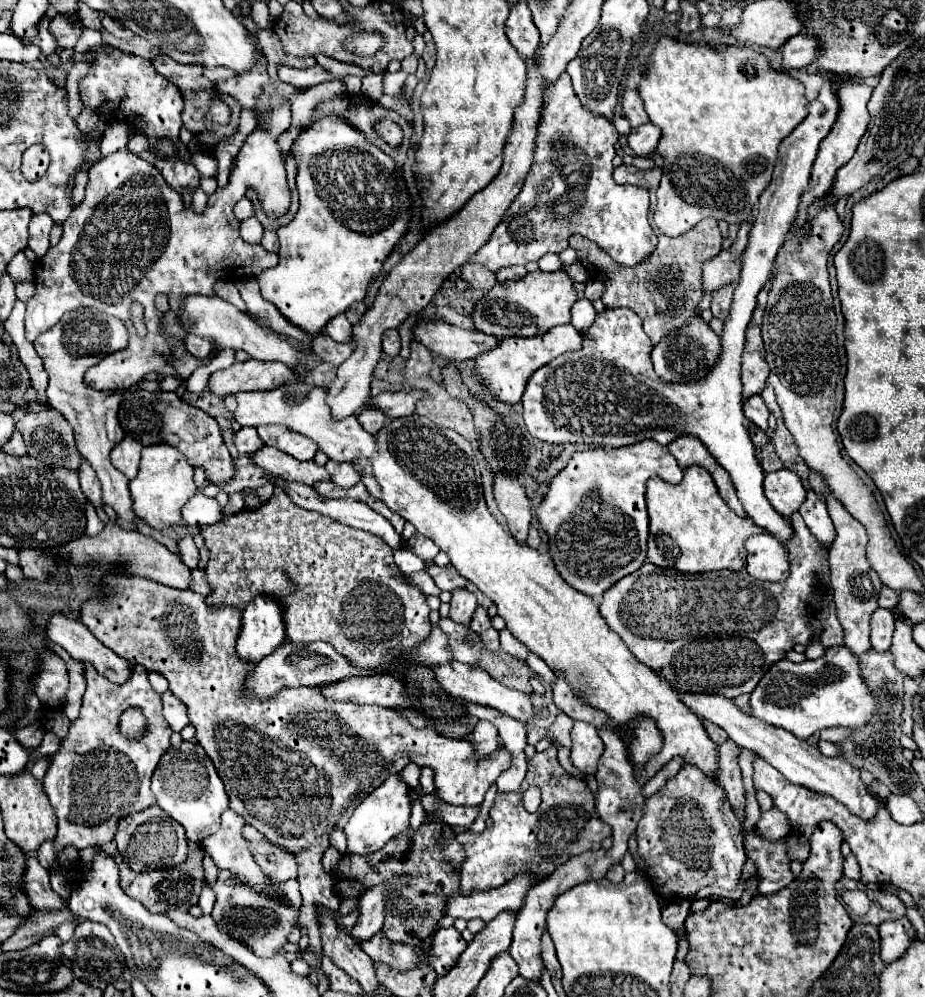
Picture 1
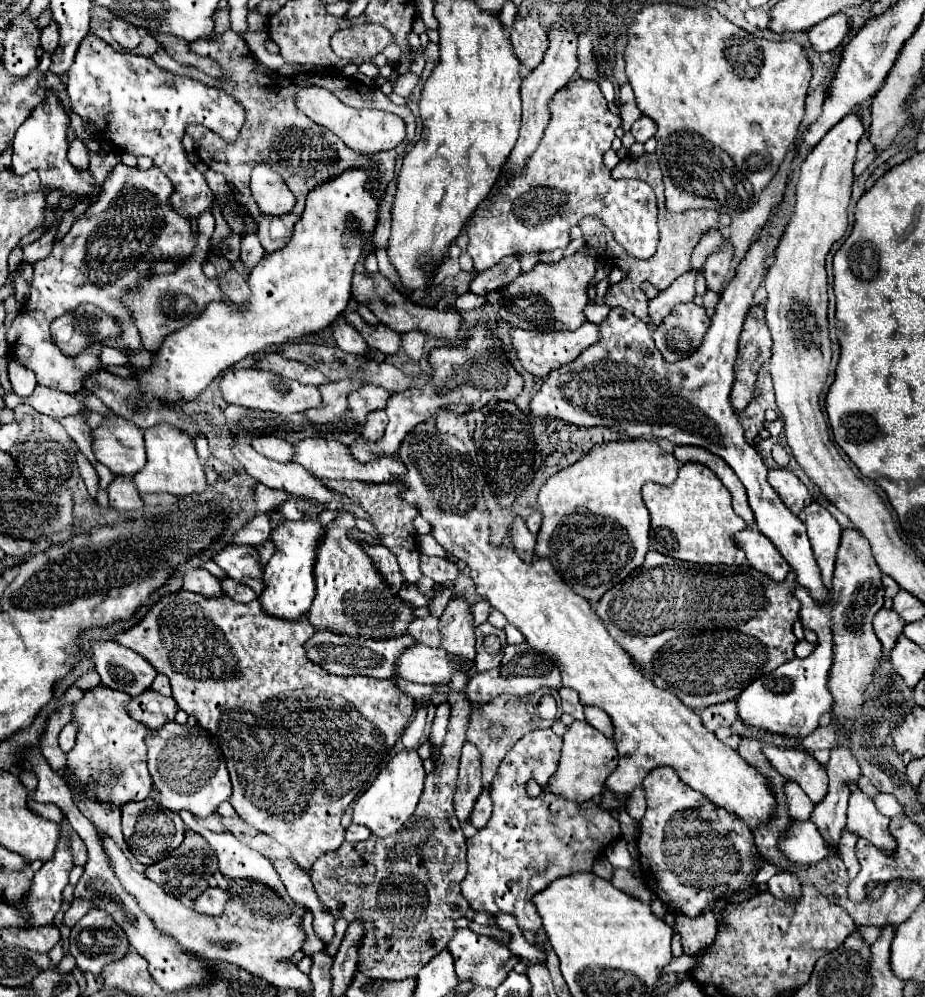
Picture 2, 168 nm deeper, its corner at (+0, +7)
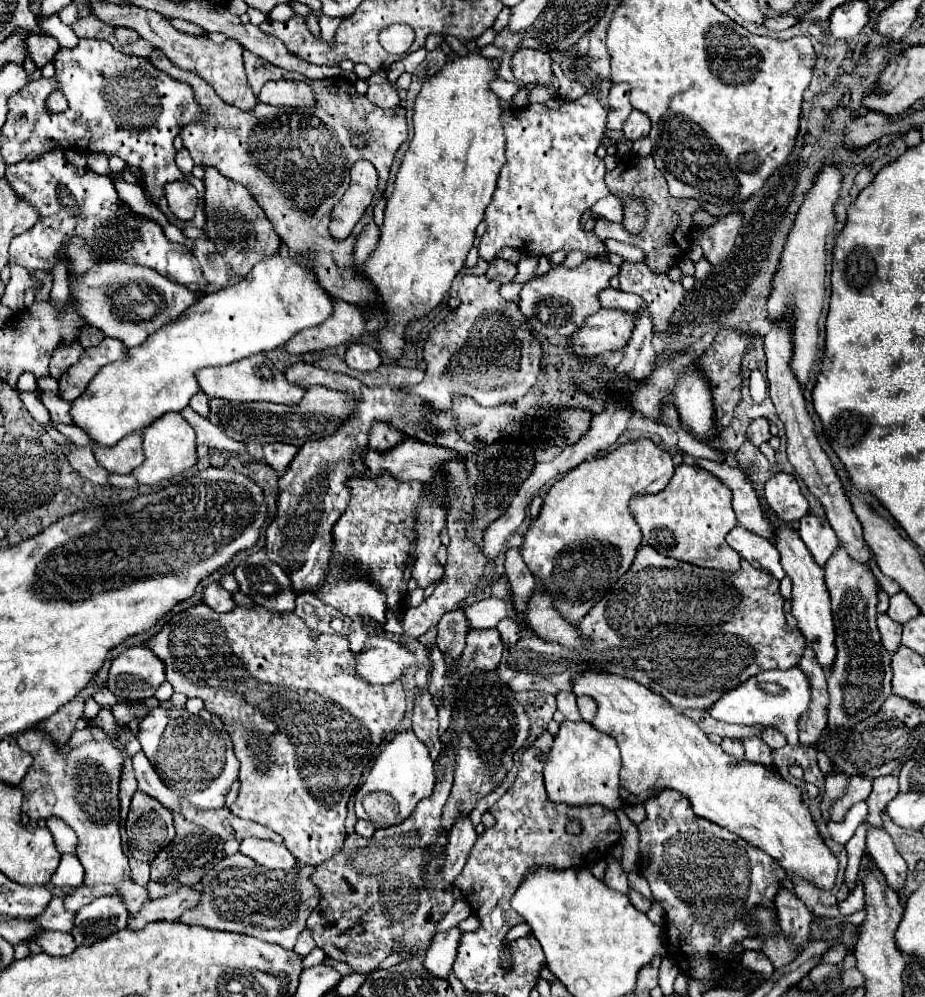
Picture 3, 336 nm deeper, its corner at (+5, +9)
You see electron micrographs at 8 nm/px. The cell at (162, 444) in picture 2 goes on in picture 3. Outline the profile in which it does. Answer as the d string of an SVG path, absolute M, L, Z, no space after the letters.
M169 413L143 429L143 453L145 461L133 471L135 479L143 485L159 485L175 475L187 475L197 461L195 455L195 431L179 413Z

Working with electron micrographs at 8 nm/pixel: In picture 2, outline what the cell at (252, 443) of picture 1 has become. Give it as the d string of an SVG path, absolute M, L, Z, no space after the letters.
M262 435L262 437L254 437L250 443L258 453L262 453L264 457L276 459L276 461L290 461L294 455L294 449L288 441L278 439L274 435Z

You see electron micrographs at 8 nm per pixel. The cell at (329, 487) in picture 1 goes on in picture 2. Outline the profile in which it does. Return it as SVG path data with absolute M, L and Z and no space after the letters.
M324 481L330 489L348 495L352 501L356 501L362 509L366 509L374 521L376 531L380 533L380 541L382 545L386 545L396 557L398 557L398 565L406 577L408 583L418 583L424 575L420 571L420 553L418 553L418 545L416 545L416 531L412 527L412 519L418 515L414 505L408 505L406 501L402 501L398 497L398 485L374 485L368 481Z

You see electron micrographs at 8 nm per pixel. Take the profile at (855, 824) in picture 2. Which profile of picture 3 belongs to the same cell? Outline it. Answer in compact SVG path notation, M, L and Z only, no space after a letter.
M869 827L869 831L867 831L867 853L873 857L873 861L877 863L877 867L885 875L887 885L899 893L903 883L905 883L907 863L897 853L891 837L883 829Z

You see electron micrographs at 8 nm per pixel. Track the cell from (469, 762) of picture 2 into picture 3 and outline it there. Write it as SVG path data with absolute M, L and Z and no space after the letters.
M459 819L451 833L449 833L449 845L447 845L447 857L443 863L443 879L445 883L453 885L453 879L461 873L469 851L473 849L477 841L477 833L469 819Z

